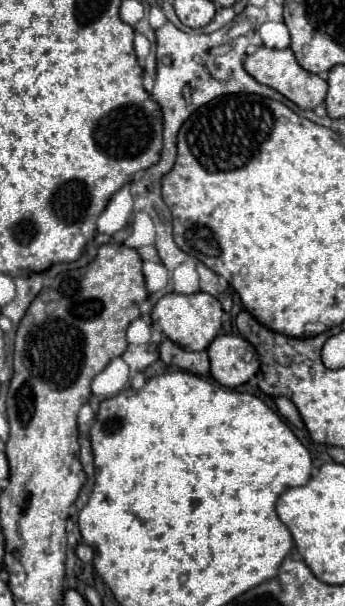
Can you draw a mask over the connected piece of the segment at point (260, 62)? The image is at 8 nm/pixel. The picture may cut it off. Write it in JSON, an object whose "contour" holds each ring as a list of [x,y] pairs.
{"contour":[[[260,46],[254,54],[250,54],[244,60],[244,70],[252,78],[256,78],[260,84],[278,90],[282,96],[286,96],[290,102],[294,102],[302,110],[312,110],[320,102],[324,102],[324,96],[326,96],[326,90],[328,90],[328,84],[326,84],[324,78],[320,78],[318,74],[310,74],[310,72],[306,72],[298,66],[298,62],[294,58],[294,52],[290,48],[274,50],[274,48]]]}

